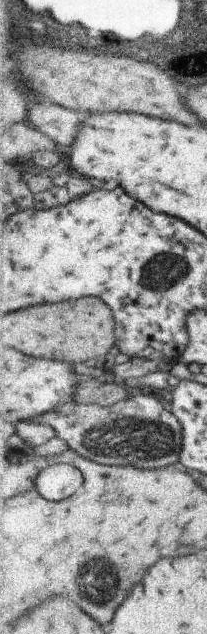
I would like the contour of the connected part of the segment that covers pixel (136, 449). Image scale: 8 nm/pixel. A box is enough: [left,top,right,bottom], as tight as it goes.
[31,394,183,469]

